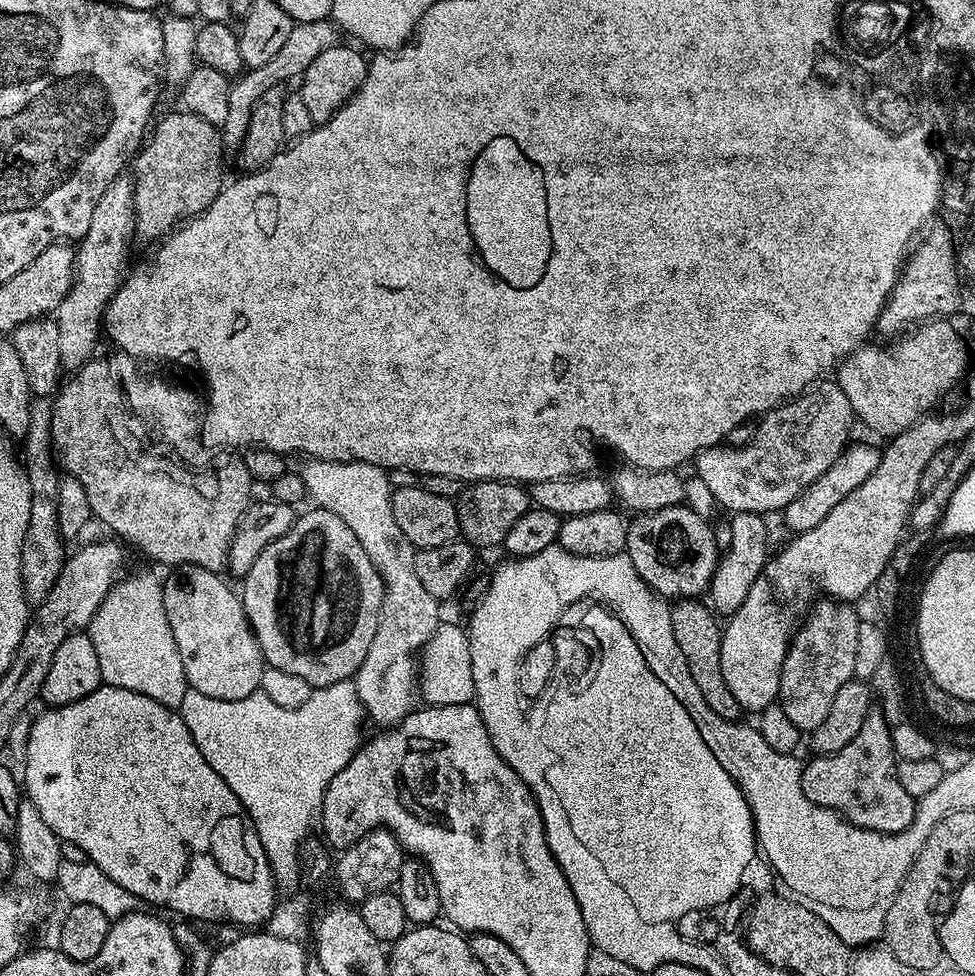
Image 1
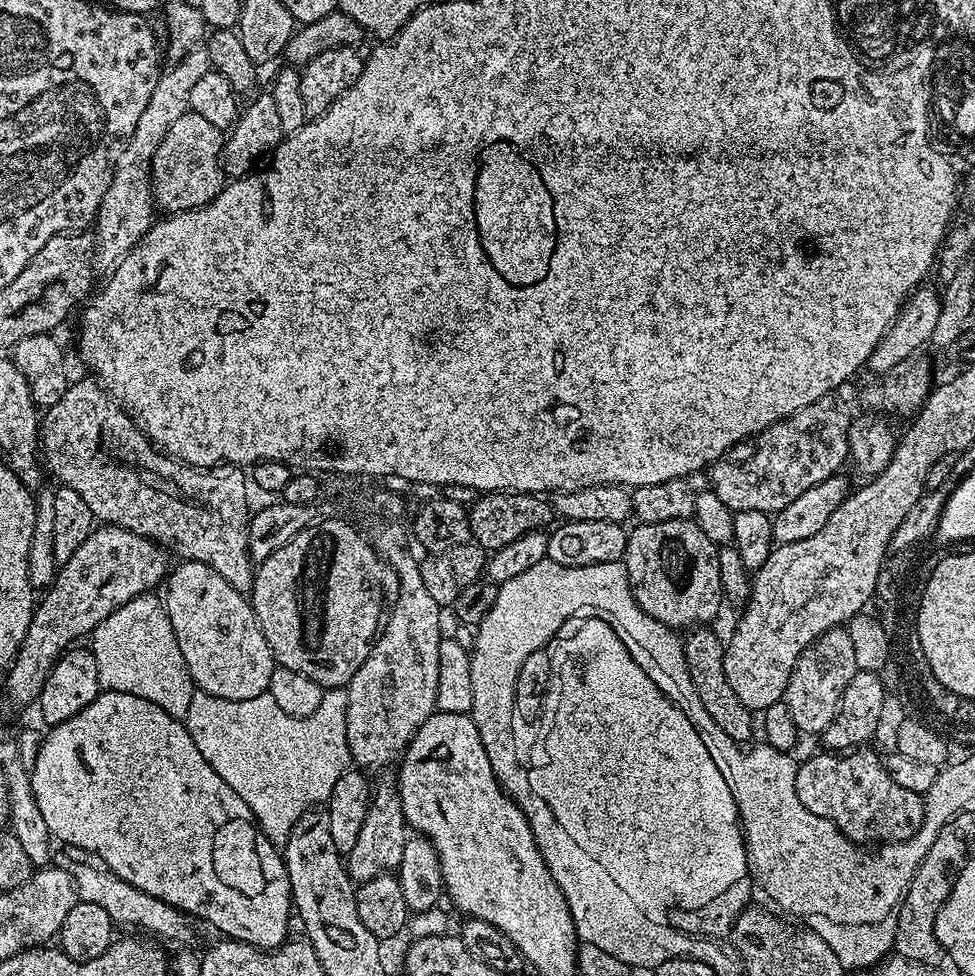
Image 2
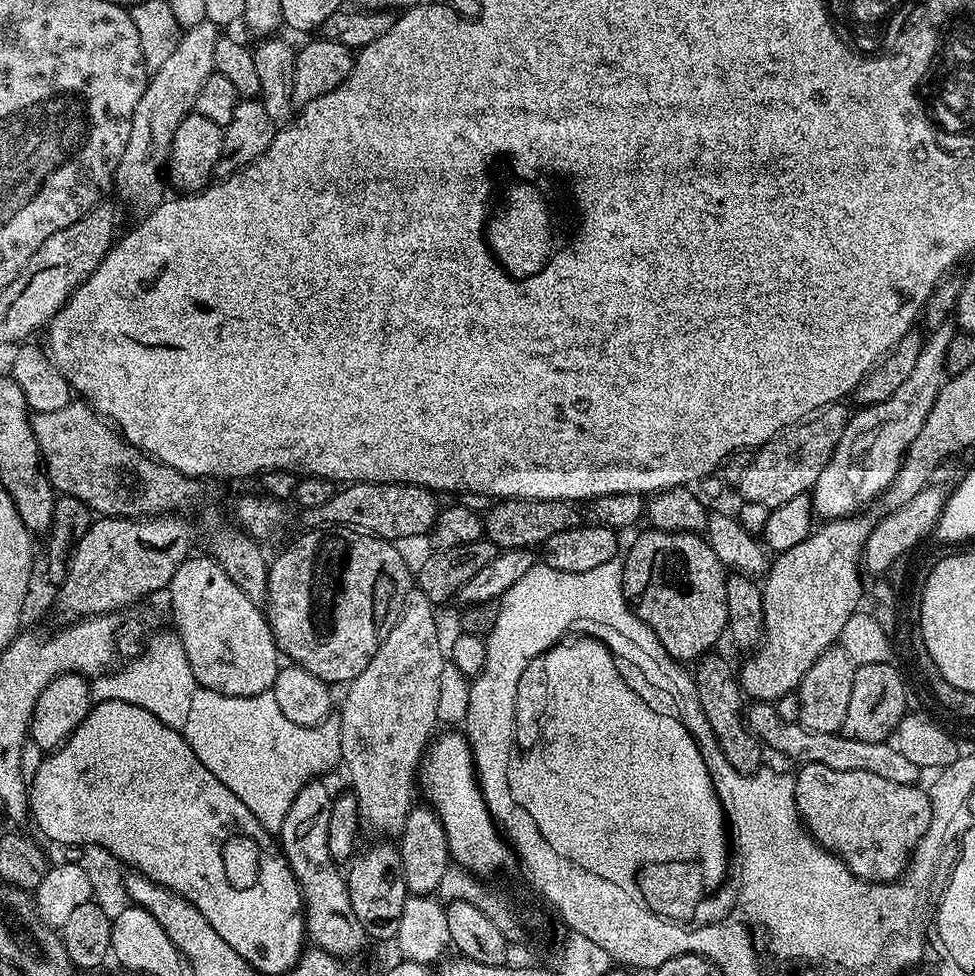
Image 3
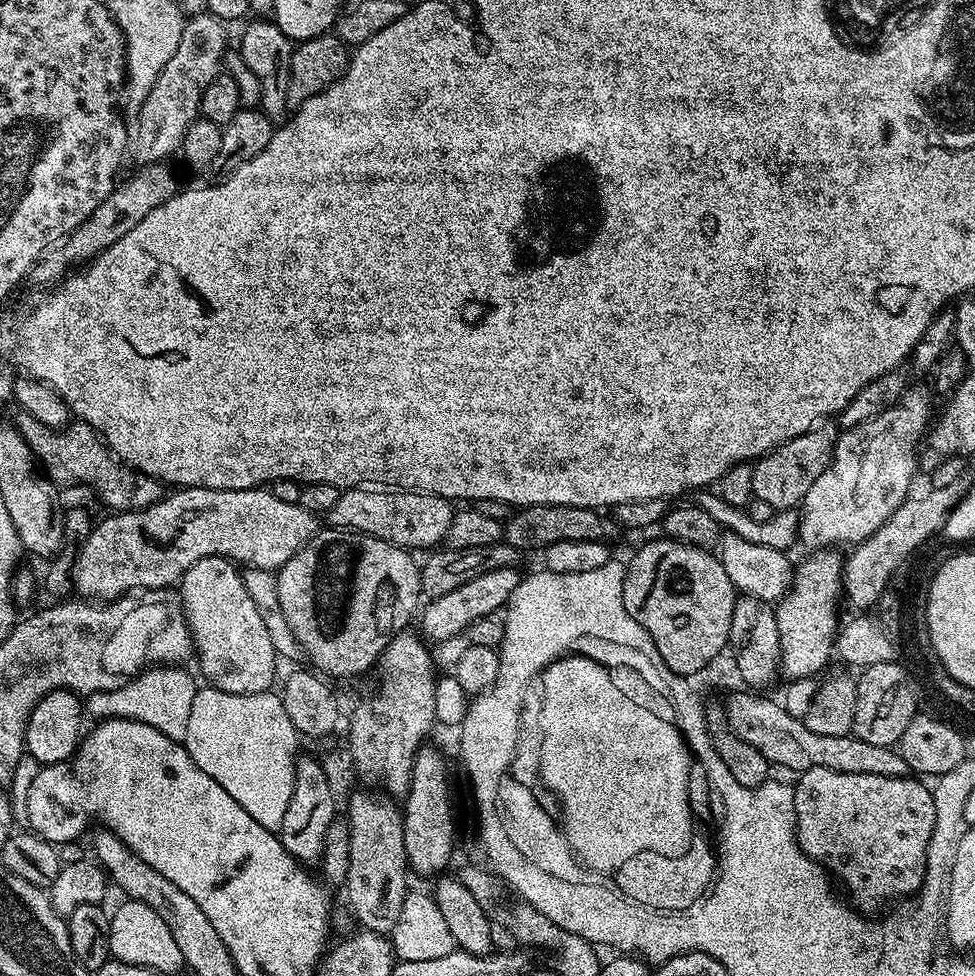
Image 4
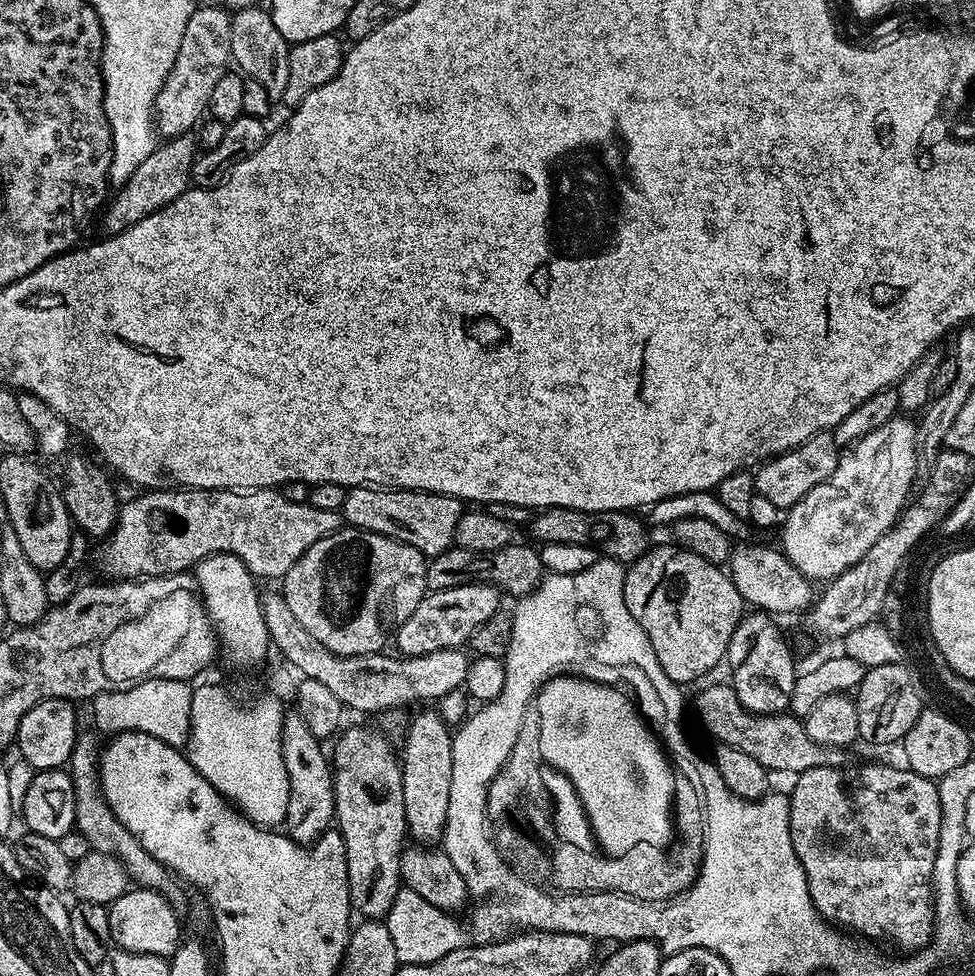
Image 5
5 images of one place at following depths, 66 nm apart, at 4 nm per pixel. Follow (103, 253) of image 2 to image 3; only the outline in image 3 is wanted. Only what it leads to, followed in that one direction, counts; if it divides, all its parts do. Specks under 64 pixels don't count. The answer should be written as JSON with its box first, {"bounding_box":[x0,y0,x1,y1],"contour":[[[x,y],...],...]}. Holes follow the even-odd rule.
{"bounding_box":[114,20,217,214],"contour":[[[203,20],[201,24],[187,29],[181,35],[174,54],[170,54],[170,58],[166,58],[166,62],[162,62],[162,66],[151,73],[142,98],[138,98],[138,106],[134,106],[130,138],[116,167],[114,188],[115,191],[120,191],[121,198],[139,214],[154,211],[165,195],[164,188],[160,185],[162,169],[171,157],[178,126],[195,109],[198,90],[202,90],[206,78],[210,78],[216,71],[214,54],[217,39],[217,25],[209,20]]]}

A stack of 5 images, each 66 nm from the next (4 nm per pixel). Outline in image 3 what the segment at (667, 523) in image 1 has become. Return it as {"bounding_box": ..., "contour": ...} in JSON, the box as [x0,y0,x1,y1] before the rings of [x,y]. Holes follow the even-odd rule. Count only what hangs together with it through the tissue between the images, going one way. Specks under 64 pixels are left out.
{"bounding_box":[622,528,728,662],"contour":[[[657,528],[647,530],[632,545],[627,548],[622,556],[624,569],[622,570],[622,590],[624,596],[628,600],[628,605],[636,613],[636,617],[642,622],[646,622],[646,626],[650,626],[654,630],[654,634],[662,642],[662,646],[666,646],[666,650],[678,662],[695,662],[700,659],[703,654],[709,653],[716,643],[720,640],[720,635],[725,635],[728,627],[727,608],[726,608],[726,582],[727,575],[724,563],[718,558],[718,554],[714,554],[714,550],[710,550],[707,539],[703,535],[694,532],[663,532]]]}

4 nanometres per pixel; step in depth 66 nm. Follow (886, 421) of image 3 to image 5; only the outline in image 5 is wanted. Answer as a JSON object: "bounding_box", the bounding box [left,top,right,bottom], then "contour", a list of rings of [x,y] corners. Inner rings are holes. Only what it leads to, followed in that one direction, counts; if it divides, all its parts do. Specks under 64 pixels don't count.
{"bounding_box":[778,414,916,580],"contour":[[[897,414],[878,430],[870,430],[841,451],[838,466],[826,482],[814,486],[806,498],[787,509],[778,544],[807,580],[833,580],[858,563],[899,519],[916,476],[916,425],[915,419]]]}

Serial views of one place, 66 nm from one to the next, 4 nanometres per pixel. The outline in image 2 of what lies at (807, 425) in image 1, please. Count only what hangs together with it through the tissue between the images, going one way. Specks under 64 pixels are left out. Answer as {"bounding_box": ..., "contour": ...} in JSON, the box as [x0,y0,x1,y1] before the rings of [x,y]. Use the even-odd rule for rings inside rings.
{"bounding_box":[711,394,854,514],"contour":[[[829,394],[802,406],[794,414],[774,422],[756,440],[754,458],[741,464],[732,464],[726,458],[711,465],[711,491],[726,502],[733,514],[742,510],[758,510],[775,514],[781,512],[798,494],[806,494],[810,486],[826,482],[826,478],[837,475],[849,459],[848,431],[854,412],[848,409],[840,394]]]}

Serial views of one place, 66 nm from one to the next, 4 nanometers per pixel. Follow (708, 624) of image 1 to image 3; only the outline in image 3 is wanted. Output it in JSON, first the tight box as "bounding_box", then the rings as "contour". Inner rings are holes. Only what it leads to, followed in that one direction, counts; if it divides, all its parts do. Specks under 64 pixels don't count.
{"bounding_box":[694,654,766,776],"contour":[[[704,654],[695,661],[694,679],[698,702],[702,706],[702,714],[706,714],[706,722],[710,722],[710,730],[714,734],[722,754],[726,754],[726,760],[730,762],[730,766],[734,766],[734,770],[740,775],[749,776],[751,772],[760,771],[765,763],[766,752],[759,738],[748,728],[746,704],[742,699],[737,673],[722,657],[714,655],[716,654]]]}

